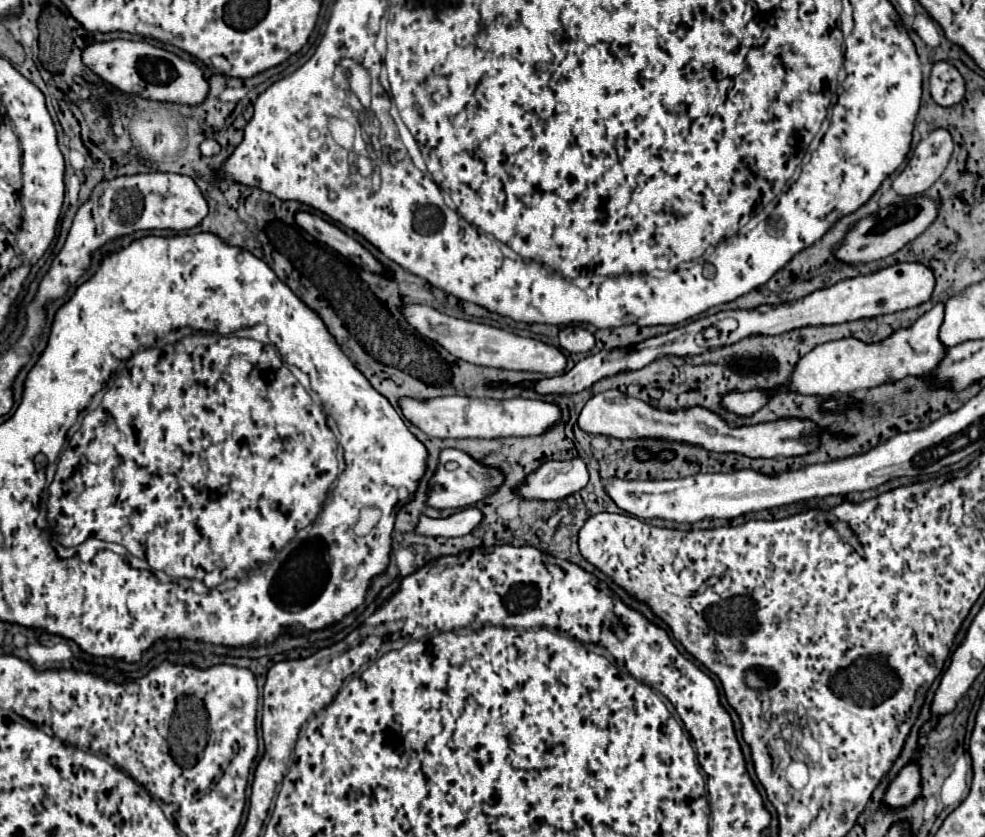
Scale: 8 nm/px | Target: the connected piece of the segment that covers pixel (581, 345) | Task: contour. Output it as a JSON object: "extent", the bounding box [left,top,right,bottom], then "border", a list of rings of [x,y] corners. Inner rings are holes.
{"extent":[559,327,595,353],"border":[[[565,327],[559,331],[559,347],[569,353],[587,353],[595,345],[595,337],[581,327]]]}

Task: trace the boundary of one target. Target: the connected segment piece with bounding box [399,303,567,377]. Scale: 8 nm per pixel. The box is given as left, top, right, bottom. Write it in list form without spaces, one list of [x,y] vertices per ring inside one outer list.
[[[403,305],[399,307],[399,311],[403,313],[405,321],[421,335],[427,337],[431,341],[435,341],[437,345],[441,345],[443,349],[447,349],[453,357],[469,361],[473,365],[485,365],[485,367],[499,367],[499,369],[517,369],[517,371],[535,371],[535,373],[543,373],[543,375],[559,375],[565,371],[565,357],[557,347],[545,345],[541,341],[535,339],[527,339],[527,337],[519,337],[513,335],[509,331],[491,327],[491,325],[481,325],[481,323],[473,323],[467,319],[457,319],[451,315],[445,315],[433,307],[427,305]]]

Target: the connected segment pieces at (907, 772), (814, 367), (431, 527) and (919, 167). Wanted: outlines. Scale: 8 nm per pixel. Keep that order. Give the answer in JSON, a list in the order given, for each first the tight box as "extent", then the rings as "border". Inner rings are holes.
[{"extent":[883,761,921,809],"border":[[[909,761],[897,777],[889,783],[885,795],[883,795],[883,805],[887,809],[903,809],[921,795],[921,773],[919,773],[919,763]]]},{"extent":[785,303,945,397],"border":[[[937,303],[933,309],[923,313],[913,325],[909,325],[907,329],[897,329],[895,333],[891,333],[891,337],[885,337],[883,341],[865,343],[847,337],[817,345],[797,361],[797,365],[791,371],[789,383],[785,383],[785,389],[801,395],[831,397],[835,393],[873,389],[883,383],[899,381],[907,375],[923,375],[931,371],[945,355],[945,347],[939,341],[941,323],[943,323],[943,303]]]},{"extent":[415,507,483,537],"border":[[[467,507],[443,519],[431,519],[423,515],[415,527],[415,533],[433,535],[433,537],[461,537],[461,535],[471,533],[479,525],[481,519],[483,519],[483,513],[477,507]]]},{"extent":[893,129,953,197],"border":[[[935,129],[919,141],[907,167],[893,181],[893,191],[903,197],[911,197],[927,191],[945,171],[953,153],[953,139],[947,129]]]}]

